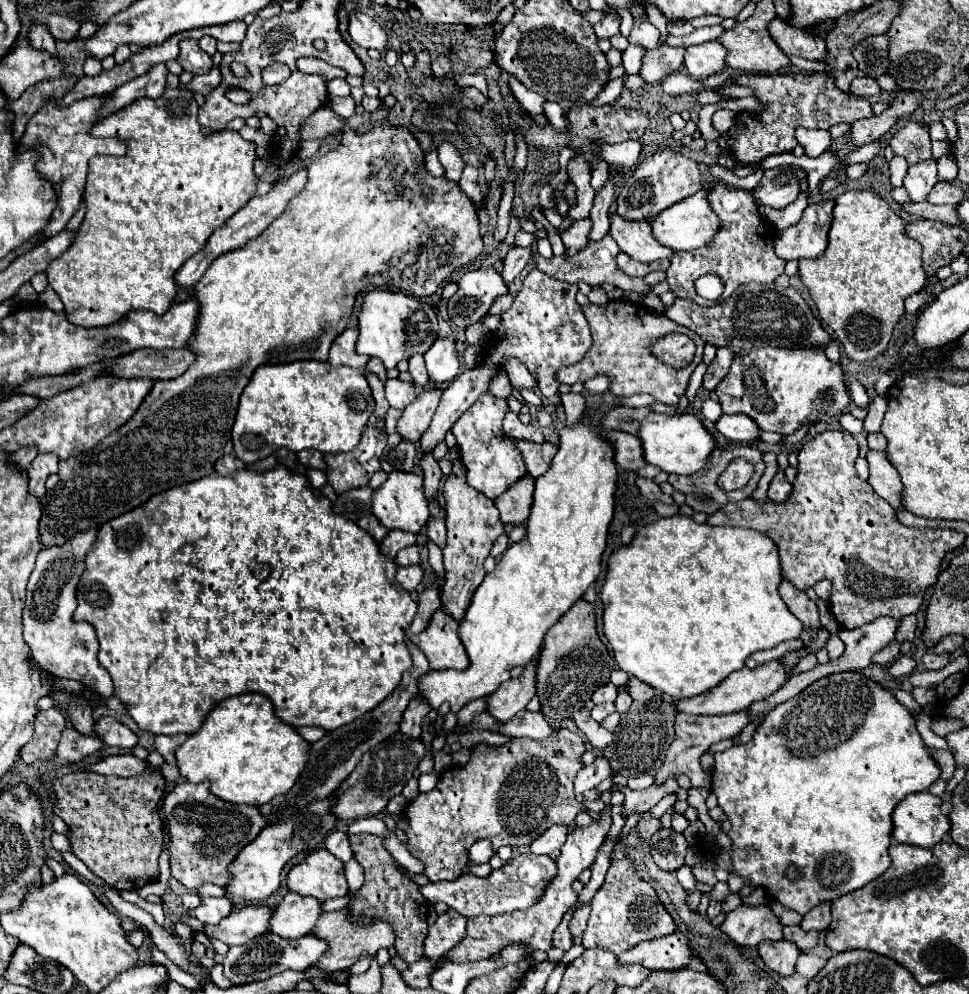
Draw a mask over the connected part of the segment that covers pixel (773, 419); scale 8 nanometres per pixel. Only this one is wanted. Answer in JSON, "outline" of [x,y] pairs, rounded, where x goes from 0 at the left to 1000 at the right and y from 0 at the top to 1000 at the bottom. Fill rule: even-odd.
{"outline":[[[780,349],[757,359],[753,373],[739,389],[741,403],[747,415],[768,415],[776,420],[786,434],[801,434],[807,438],[817,438],[828,428],[852,424],[857,420],[869,418],[877,407],[877,395],[873,385],[873,375],[867,365],[861,365],[852,359],[848,349]]]}

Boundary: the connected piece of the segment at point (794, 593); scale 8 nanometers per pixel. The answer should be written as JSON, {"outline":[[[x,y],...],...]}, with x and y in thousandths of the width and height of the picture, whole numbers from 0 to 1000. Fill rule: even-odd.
{"outline":[[[815,585],[805,587],[805,601],[809,607],[815,611],[815,615],[828,623],[828,627],[834,633],[846,633],[846,623],[844,623],[844,609],[834,603],[834,599],[826,593],[821,593]]]}

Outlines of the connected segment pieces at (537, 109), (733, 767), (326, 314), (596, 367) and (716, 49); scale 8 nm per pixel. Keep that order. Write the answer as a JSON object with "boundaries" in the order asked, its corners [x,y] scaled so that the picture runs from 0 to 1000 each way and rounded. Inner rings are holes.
{"boundaries":[[[[526,75],[526,92],[530,96],[530,100],[537,104],[537,108],[543,112],[543,116],[553,122],[557,128],[566,126],[566,118],[561,112],[561,104],[563,100],[559,96],[555,96],[553,92],[547,92],[545,88],[541,88],[530,75]]],[[[885,675],[861,677],[861,679],[848,681],[842,687],[834,689],[821,701],[801,709],[788,721],[788,725],[780,733],[774,747],[753,752],[753,754],[749,754],[745,758],[739,758],[737,764],[739,764],[739,768],[737,768],[737,780],[735,780],[735,798],[741,802],[741,810],[747,814],[751,826],[755,828],[755,834],[753,834],[751,840],[753,840],[753,844],[757,848],[757,852],[755,852],[757,876],[762,880],[770,882],[776,892],[780,892],[780,890],[791,892],[795,896],[795,900],[803,908],[807,908],[811,914],[817,914],[817,916],[821,916],[826,921],[834,919],[844,908],[861,906],[865,902],[869,902],[873,898],[879,898],[879,896],[892,892],[894,888],[906,884],[918,872],[916,852],[921,848],[921,816],[923,816],[923,812],[935,800],[956,796],[970,782],[970,770],[962,762],[956,747],[951,745],[951,741],[949,741],[947,733],[945,733],[945,725],[943,725],[941,717],[916,693],[912,693],[908,687],[896,683],[894,679],[890,679]],[[815,870],[819,870],[821,876],[826,878],[824,884],[813,884],[811,878],[813,878]]],[[[388,126],[386,130],[382,130],[378,134],[355,132],[347,150],[338,152],[332,158],[326,158],[318,166],[318,184],[316,184],[314,192],[305,200],[301,200],[301,204],[297,206],[297,212],[289,220],[283,220],[275,232],[270,232],[264,240],[258,240],[252,248],[248,248],[244,253],[235,253],[227,261],[223,261],[223,265],[219,265],[219,269],[215,269],[211,279],[202,285],[202,303],[208,307],[208,313],[206,313],[200,345],[196,345],[196,351],[204,357],[200,367],[194,369],[194,373],[188,379],[182,379],[175,383],[161,383],[157,393],[153,395],[153,399],[140,413],[140,418],[132,424],[132,428],[124,430],[124,434],[120,434],[118,438],[111,440],[116,444],[103,444],[99,450],[83,456],[80,460],[62,464],[62,474],[60,474],[62,484],[54,494],[47,494],[47,500],[43,506],[43,522],[41,522],[43,550],[47,550],[50,546],[66,546],[66,542],[70,538],[76,538],[76,536],[93,532],[93,530],[103,530],[105,526],[136,514],[138,510],[147,508],[151,502],[155,502],[157,498],[161,498],[165,494],[171,494],[175,490],[182,490],[182,488],[188,488],[194,484],[202,484],[202,482],[208,482],[208,480],[221,476],[221,466],[229,458],[239,456],[237,432],[241,426],[246,399],[248,399],[250,391],[256,387],[258,377],[262,375],[262,371],[266,367],[299,365],[299,363],[310,363],[310,361],[336,363],[343,343],[357,331],[361,317],[365,313],[365,305],[367,305],[369,297],[376,293],[382,293],[388,289],[405,289],[405,291],[423,295],[427,299],[448,297],[454,291],[454,287],[466,279],[466,275],[471,271],[475,271],[477,267],[481,267],[485,263],[491,263],[497,257],[499,244],[497,244],[493,214],[495,214],[495,210],[487,204],[485,198],[481,198],[481,194],[475,190],[475,186],[471,182],[464,182],[460,178],[446,178],[446,174],[438,166],[438,150],[433,148],[431,140],[419,128]]],[[[644,301],[627,303],[623,309],[609,307],[603,313],[605,313],[603,317],[609,325],[613,343],[601,363],[596,363],[588,369],[582,369],[578,375],[574,375],[574,381],[578,385],[592,387],[596,383],[607,383],[607,381],[615,379],[617,375],[623,375],[630,379],[630,393],[636,397],[648,399],[648,397],[656,397],[656,395],[671,395],[677,399],[677,403],[687,405],[687,407],[698,407],[702,403],[702,397],[708,393],[716,369],[724,363],[727,341],[722,337],[718,337],[716,333],[710,333],[708,329],[702,329],[700,325],[693,325],[685,317],[671,315],[669,311],[665,311],[665,307],[650,305]],[[689,335],[706,335],[718,345],[718,359],[714,361],[714,365],[710,369],[696,371],[696,369],[683,365],[673,355],[673,347],[679,341],[687,339]]],[[[729,41],[724,45],[710,47],[706,63],[714,77],[731,77],[749,69],[751,49],[741,41]]]]}

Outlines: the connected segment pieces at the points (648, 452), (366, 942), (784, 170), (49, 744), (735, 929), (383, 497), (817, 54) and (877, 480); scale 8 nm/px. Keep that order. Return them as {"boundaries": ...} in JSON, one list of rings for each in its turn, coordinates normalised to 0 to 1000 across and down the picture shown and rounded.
{"boundaries":[[[[673,415],[660,428],[658,440],[665,450],[665,462],[673,468],[679,468],[687,476],[698,476],[698,478],[714,478],[722,474],[739,450],[739,442],[724,428],[724,422],[718,415],[704,415],[696,420]]],[[[359,914],[330,921],[330,925],[328,925],[328,929],[326,929],[322,939],[330,941],[332,945],[338,945],[338,951],[341,951],[338,961],[334,961],[334,965],[330,965],[330,969],[326,969],[326,973],[330,973],[334,977],[357,975],[357,973],[365,971],[372,965],[386,963],[392,953],[398,953],[398,955],[407,953],[407,947],[409,947],[409,939],[407,939],[405,929],[400,929],[396,925],[384,925],[380,929],[374,929],[374,927],[363,929]]],[[[807,166],[793,170],[784,186],[776,192],[782,206],[795,206],[799,210],[811,208],[826,194],[826,182],[832,182],[834,174],[821,166]]],[[[62,713],[41,715],[37,721],[37,739],[23,752],[21,764],[27,768],[52,764],[58,760],[62,737],[68,731],[68,721]]],[[[764,910],[749,921],[743,935],[762,951],[780,953],[784,947],[809,945],[807,929],[795,910]]],[[[405,474],[400,484],[386,494],[384,514],[392,522],[392,526],[398,528],[400,532],[417,532],[423,536],[433,536],[444,522],[442,502],[438,498],[438,478],[419,476],[419,474]]],[[[803,17],[795,23],[793,29],[795,29],[797,39],[805,45],[805,49],[811,55],[821,55],[821,57],[830,57],[830,59],[842,59],[842,61],[854,59],[852,41],[846,39],[844,35],[836,35],[834,31],[821,29],[821,27],[809,23]]],[[[896,454],[894,464],[898,468],[898,480],[896,486],[902,490],[902,494],[912,500],[923,512],[935,514],[931,502],[933,502],[933,488],[929,484],[927,474],[921,470],[921,466],[914,462],[912,454]]]]}

